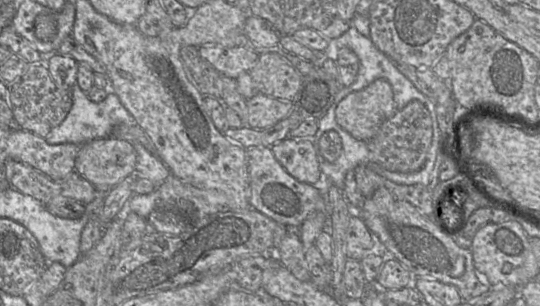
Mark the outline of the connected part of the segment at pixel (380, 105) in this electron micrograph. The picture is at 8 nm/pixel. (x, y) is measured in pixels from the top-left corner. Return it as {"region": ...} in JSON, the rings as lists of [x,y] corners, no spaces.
{"region":[[[379,79],[366,88],[350,93],[335,106],[337,123],[354,138],[369,141],[378,131],[381,124],[397,111],[393,90],[388,81]]]}

